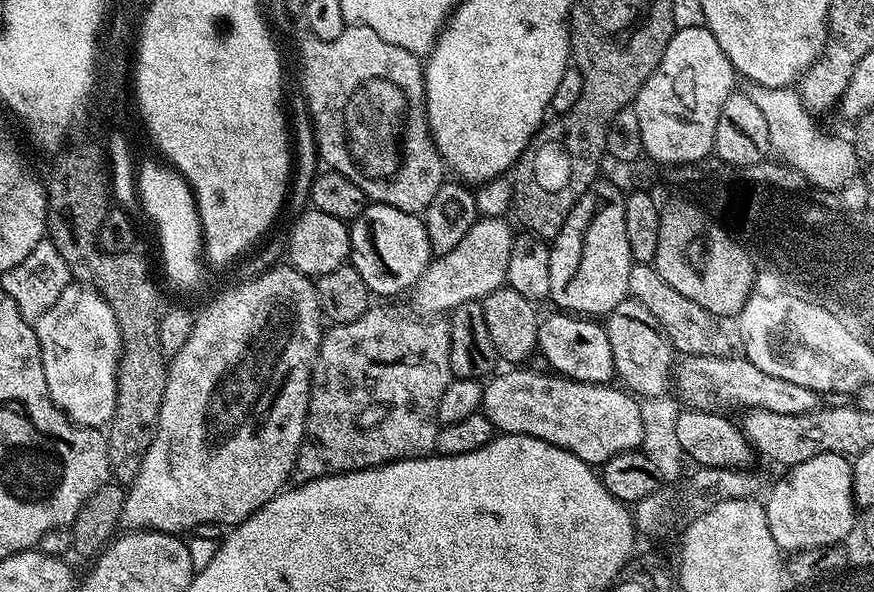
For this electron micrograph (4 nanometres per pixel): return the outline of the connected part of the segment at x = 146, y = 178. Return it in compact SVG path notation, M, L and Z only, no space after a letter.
M156 160L140 162L137 167L135 183L139 207L156 228L162 270L169 288L182 296L202 296L210 286L210 270L204 263L204 238L196 196L176 168Z

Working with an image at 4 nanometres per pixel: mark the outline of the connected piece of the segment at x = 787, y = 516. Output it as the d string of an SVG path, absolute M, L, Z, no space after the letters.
M827 452L801 464L793 464L785 472L788 473L773 486L766 499L774 542L788 554L839 545L858 523L856 500L852 497L852 460L842 454Z

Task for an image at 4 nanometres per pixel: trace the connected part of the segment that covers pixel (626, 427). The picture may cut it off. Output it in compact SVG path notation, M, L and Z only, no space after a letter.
M508 370L512 372L501 371L499 374L493 375L491 379L483 385L483 405L482 411L485 416L490 418L490 422L501 433L510 436L533 436L542 442L550 442L554 446L558 446L562 450L566 450L570 454L574 454L579 460L584 460L590 466L603 466L604 463L610 458L614 458L623 452L631 452L639 449L644 440L642 414L640 413L640 405L635 395L629 394L623 387L615 386L611 383L606 384L583 384L577 380L570 380L567 376L559 374L549 374L544 372L520 372L524 370Z

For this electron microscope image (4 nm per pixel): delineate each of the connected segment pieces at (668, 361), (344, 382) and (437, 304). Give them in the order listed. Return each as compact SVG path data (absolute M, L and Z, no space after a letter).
M626 299L606 317L610 350L614 350L614 364L619 383L629 393L640 398L663 396L674 380L674 365L678 356L666 334L656 327L650 310L634 299Z
M369 307L362 318L349 324L332 324L320 341L320 349L316 361L312 363L312 385L308 395L308 417L304 426L304 437L296 455L295 475L301 481L321 480L324 476L339 476L350 472L358 472L364 468L378 468L382 464L392 464L396 460L415 460L427 456L435 449L436 435L440 429L438 404L449 383L454 379L450 370L450 330L448 320L444 318L417 318L415 315L403 316L392 308Z
M504 218L477 219L476 224L470 226L466 238L462 238L450 254L435 257L411 289L415 311L420 314L448 314L453 308L471 300L483 301L494 289L505 287L514 239L514 231L508 222Z

